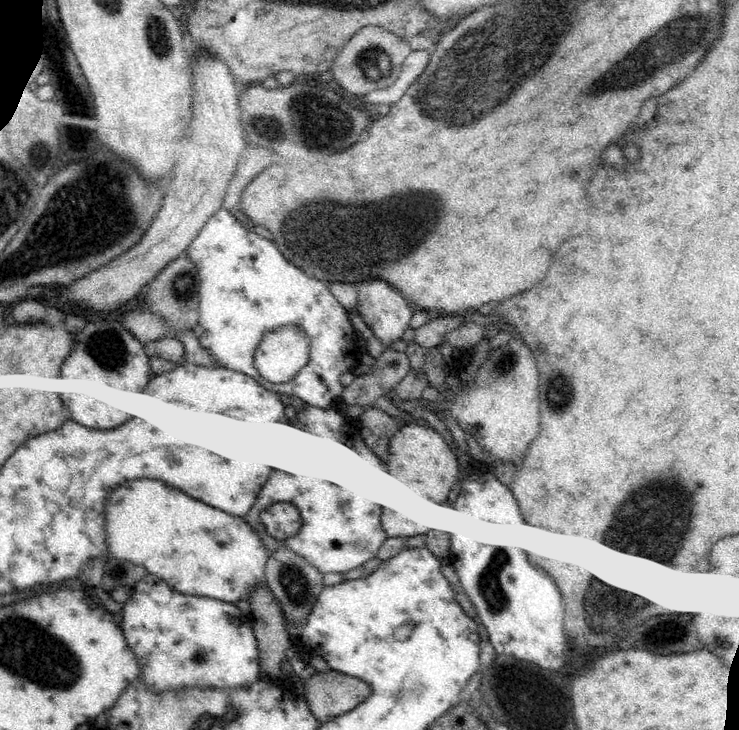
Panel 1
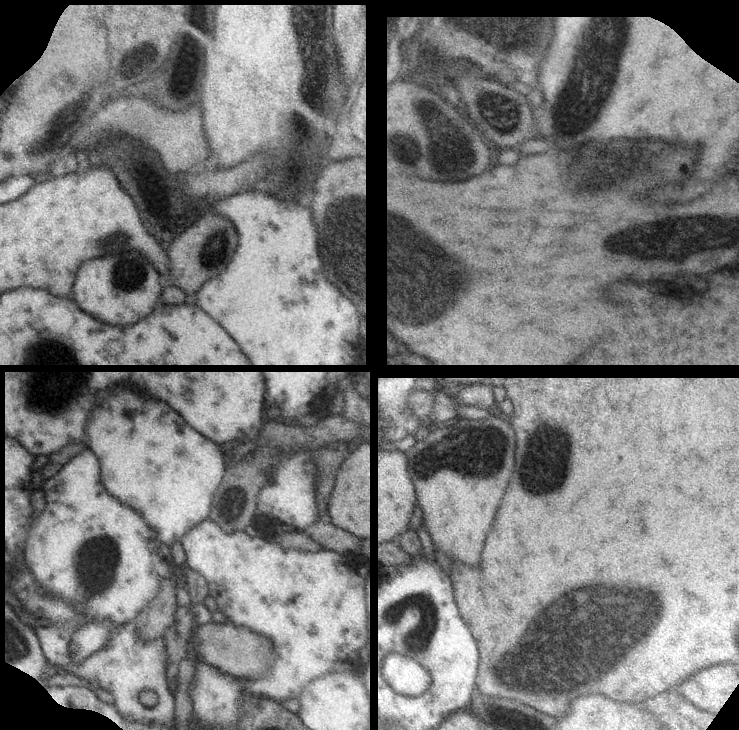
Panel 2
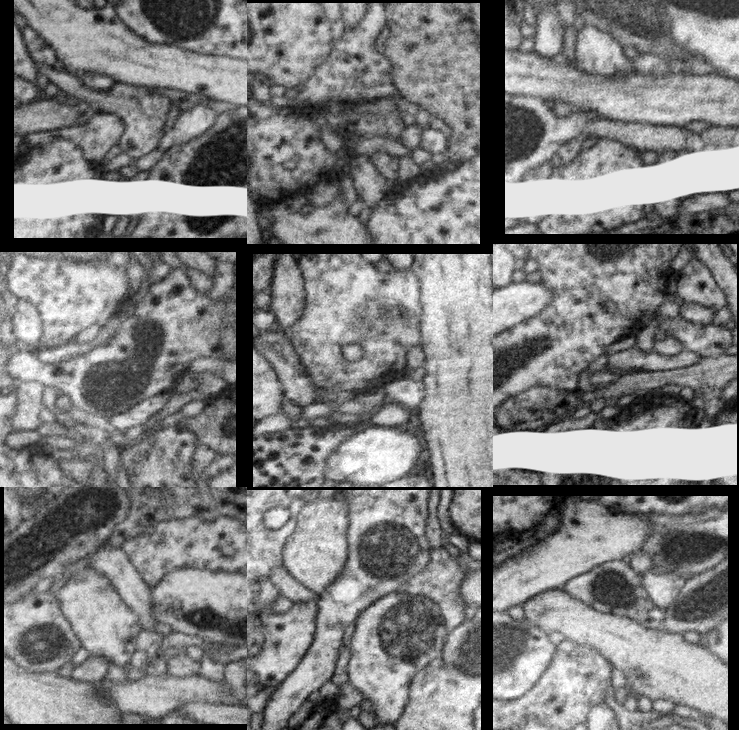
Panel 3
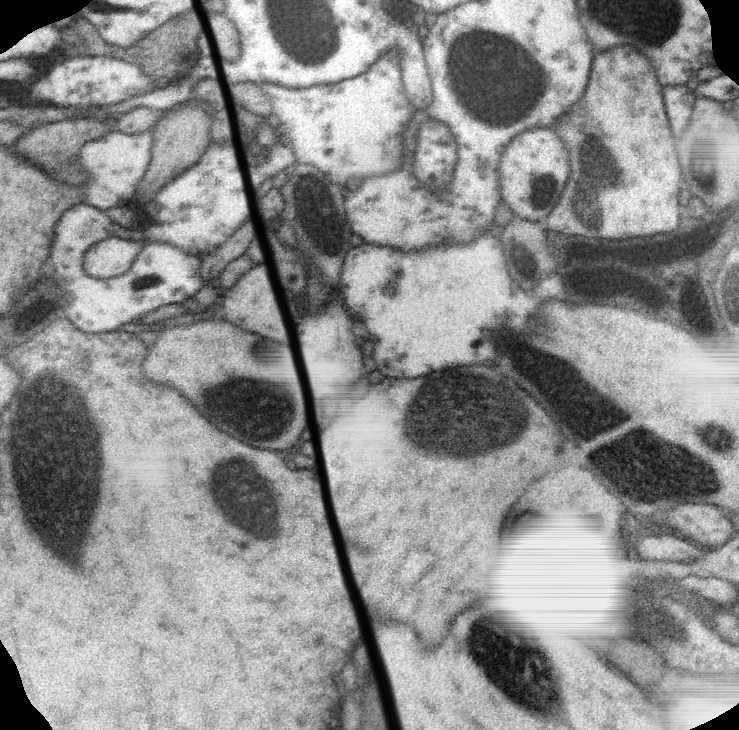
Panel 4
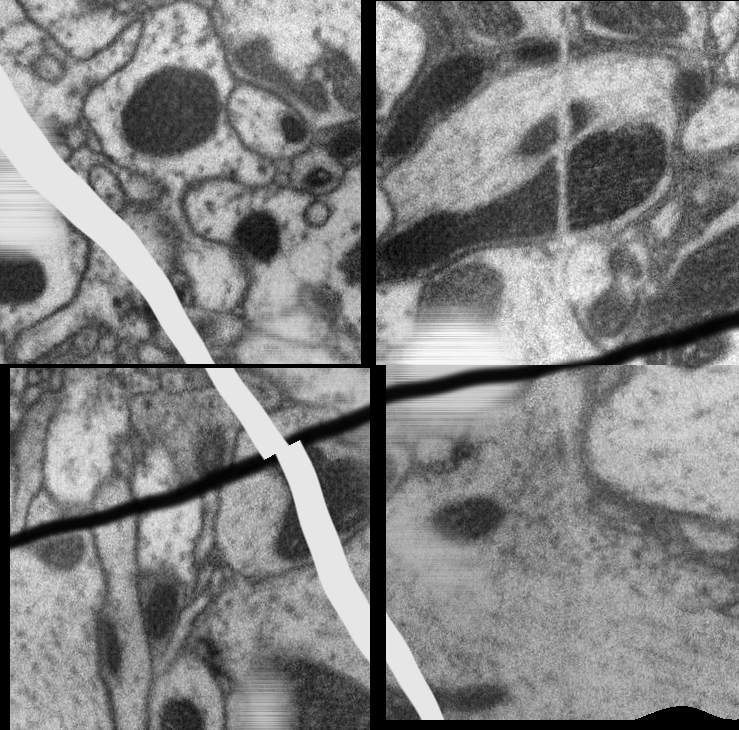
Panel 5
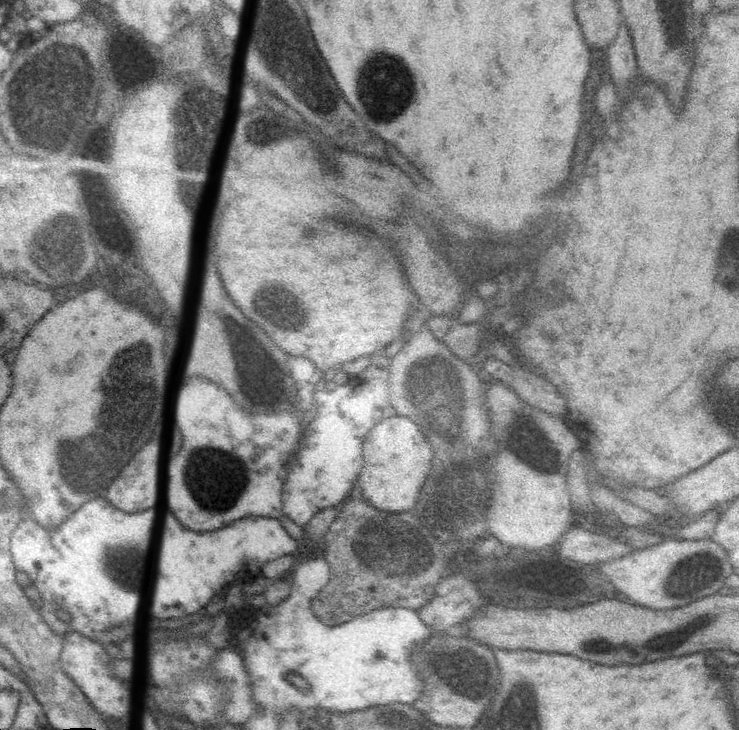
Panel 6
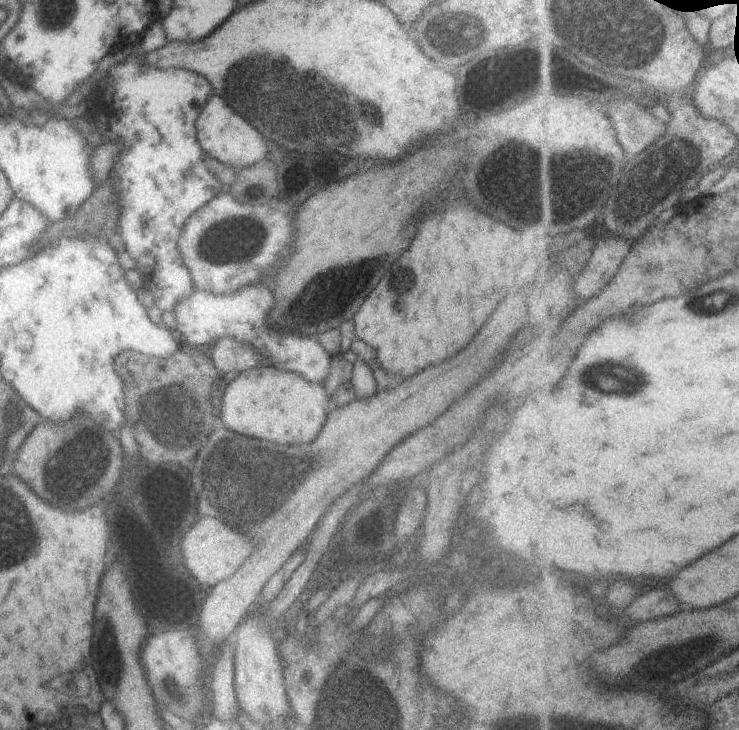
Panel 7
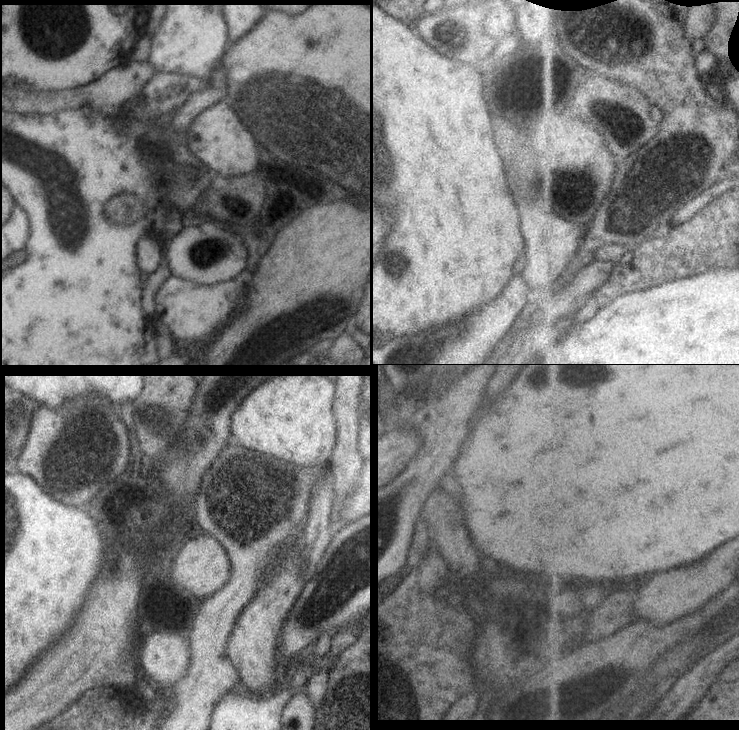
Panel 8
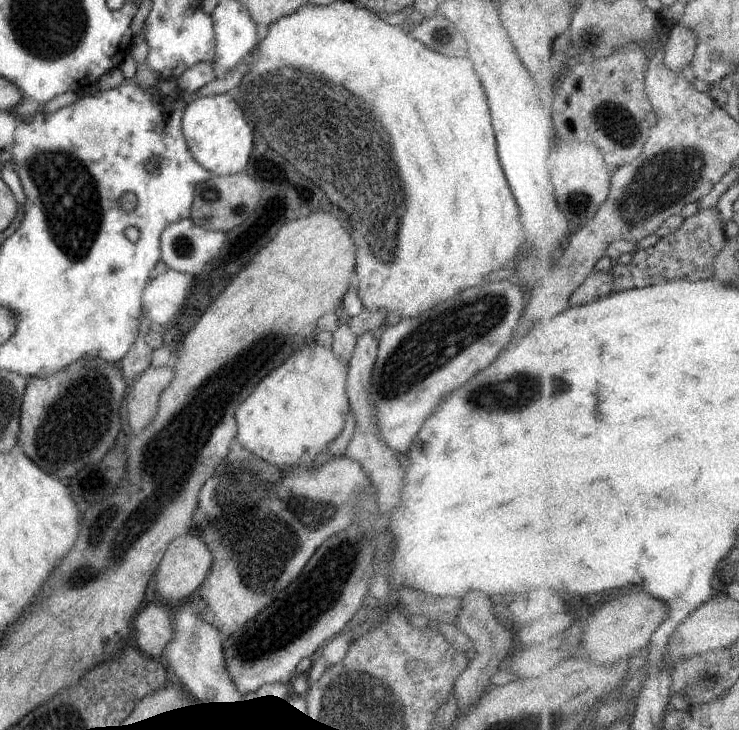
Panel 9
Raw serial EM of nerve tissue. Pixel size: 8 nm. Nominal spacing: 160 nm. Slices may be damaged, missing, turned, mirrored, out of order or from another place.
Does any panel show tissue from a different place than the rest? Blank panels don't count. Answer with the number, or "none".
3

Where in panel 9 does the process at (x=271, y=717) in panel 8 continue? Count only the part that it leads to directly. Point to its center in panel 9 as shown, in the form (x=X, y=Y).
(x=195, y=655)

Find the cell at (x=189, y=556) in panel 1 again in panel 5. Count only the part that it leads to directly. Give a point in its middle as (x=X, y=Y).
(x=112, y=294)

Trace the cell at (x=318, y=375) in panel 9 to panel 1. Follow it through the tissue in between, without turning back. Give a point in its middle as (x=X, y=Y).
(x=422, y=467)

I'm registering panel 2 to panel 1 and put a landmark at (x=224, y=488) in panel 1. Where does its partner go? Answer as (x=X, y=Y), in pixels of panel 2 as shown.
(x=201, y=408)

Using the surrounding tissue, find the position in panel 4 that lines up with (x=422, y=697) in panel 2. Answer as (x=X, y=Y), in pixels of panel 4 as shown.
(x=70, y=259)

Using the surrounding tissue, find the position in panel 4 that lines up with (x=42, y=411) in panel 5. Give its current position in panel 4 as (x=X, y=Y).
(x=205, y=77)

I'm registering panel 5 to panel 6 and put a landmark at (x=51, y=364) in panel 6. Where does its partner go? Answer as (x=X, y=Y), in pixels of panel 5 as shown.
(x=348, y=21)

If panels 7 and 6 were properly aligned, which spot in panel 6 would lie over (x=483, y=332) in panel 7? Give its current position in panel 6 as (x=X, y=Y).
(x=335, y=247)

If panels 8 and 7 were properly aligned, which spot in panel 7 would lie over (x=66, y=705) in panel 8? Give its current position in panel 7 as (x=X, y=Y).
(x=61, y=694)

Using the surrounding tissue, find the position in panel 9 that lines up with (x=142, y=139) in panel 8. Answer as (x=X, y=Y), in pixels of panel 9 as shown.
(x=140, y=134)

